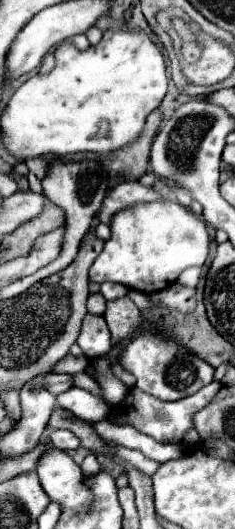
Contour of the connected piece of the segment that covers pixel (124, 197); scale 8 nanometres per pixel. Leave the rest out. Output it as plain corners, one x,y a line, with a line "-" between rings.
138,180
122,182
120,186
106,192
104,202
102,202
102,210
100,210
100,222
110,224
112,216
116,212
126,210
126,208
130,208
134,204
156,202
156,200
162,200
162,196
152,186
144,186

